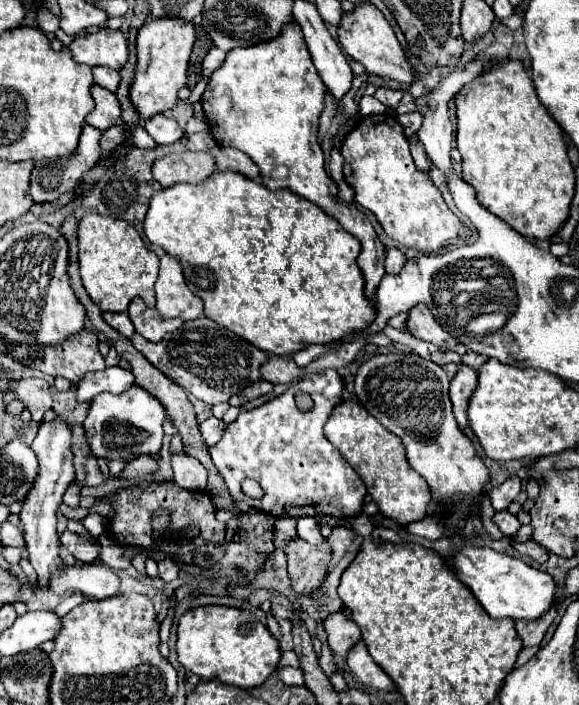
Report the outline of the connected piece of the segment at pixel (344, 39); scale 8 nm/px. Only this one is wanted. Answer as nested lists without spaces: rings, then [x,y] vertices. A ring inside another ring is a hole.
[[[372,1],[358,3],[354,7],[354,11],[342,15],[342,19],[338,23],[338,41],[340,41],[340,47],[344,49],[344,53],[348,57],[356,59],[358,63],[362,63],[370,75],[392,77],[402,83],[412,83],[416,79],[416,71],[408,63],[390,23],[386,21],[382,11]]]

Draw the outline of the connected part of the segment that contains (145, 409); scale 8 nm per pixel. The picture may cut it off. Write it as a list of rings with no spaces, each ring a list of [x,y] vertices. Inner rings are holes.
[[[132,385],[122,395],[96,395],[90,405],[88,417],[84,419],[86,445],[96,459],[106,461],[120,459],[128,463],[140,455],[158,455],[162,449],[166,417],[166,407],[162,407],[158,399],[152,399],[152,395],[138,385]]]

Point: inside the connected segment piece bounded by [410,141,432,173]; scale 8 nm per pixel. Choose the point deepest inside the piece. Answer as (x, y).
(421, 159)

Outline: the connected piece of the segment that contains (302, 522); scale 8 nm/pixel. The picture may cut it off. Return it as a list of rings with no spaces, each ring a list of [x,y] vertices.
[[[300,517],[296,529],[298,529],[298,535],[302,539],[306,539],[308,543],[312,543],[312,545],[316,545],[316,543],[322,541],[322,535],[318,531],[318,523],[312,517]]]

